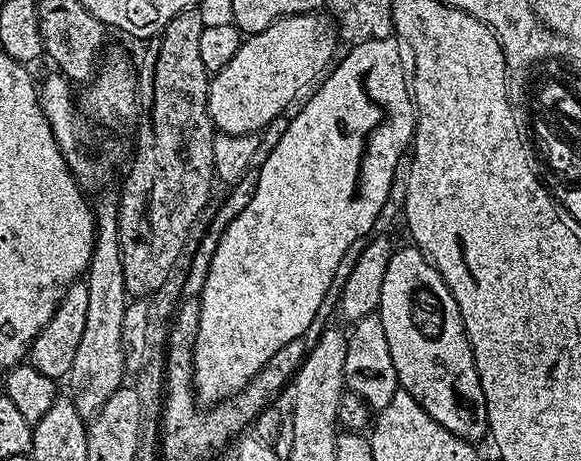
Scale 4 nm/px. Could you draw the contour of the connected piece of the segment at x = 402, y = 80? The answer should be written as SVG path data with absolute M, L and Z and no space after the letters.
M387 36L383 40L358 42L350 50L353 51L341 63L338 61L320 79L319 85L308 95L310 98L306 100L305 107L286 124L285 131L278 136L277 143L269 150L269 155L267 155L267 150L264 155L265 163L263 163L263 158L257 170L255 196L251 196L251 204L247 204L247 208L243 208L243 212L239 212L239 216L235 216L235 220L225 224L225 231L219 240L219 248L215 248L211 268L207 272L205 283L201 289L199 330L195 336L195 348L193 349L193 389L196 397L202 403L216 404L221 399L228 398L234 392L241 390L269 363L271 356L275 356L275 352L279 352L279 348L283 348L291 340L305 338L308 335L308 330L312 328L313 321L316 320L317 313L320 312L321 305L324 304L325 297L328 296L329 289L333 286L333 277L336 276L337 269L340 268L341 261L345 258L345 253L352 248L353 242L359 241L364 234L369 236L374 233L374 231L372 232L373 225L379 222L383 204L387 204L395 168L401 157L410 149L413 133L417 131L417 107L413 104L411 86L407 81L406 63L405 66L401 63L403 46L396 37Z

